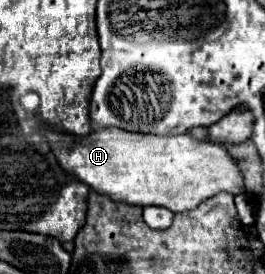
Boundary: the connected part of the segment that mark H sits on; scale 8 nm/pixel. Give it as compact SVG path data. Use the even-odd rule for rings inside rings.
M99 128L83 140L49 130L45 130L45 136L51 142L53 154L59 158L63 170L117 202L165 206L171 212L183 212L193 210L219 192L229 192L233 196L245 192L239 164L225 146L195 140L189 134L155 136L133 134L119 128Z

